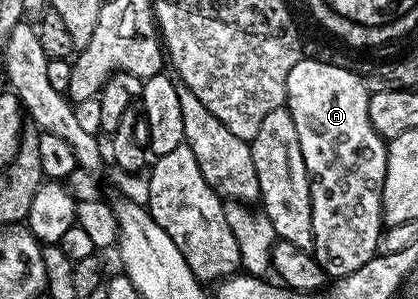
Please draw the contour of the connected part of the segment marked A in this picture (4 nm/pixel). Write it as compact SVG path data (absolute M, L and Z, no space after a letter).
M311 56L300 57L297 64L289 72L287 81L287 101L285 108L293 116L293 124L297 128L297 140L301 144L301 156L305 160L307 177L311 180L311 215L313 216L313 240L315 241L314 255L317 264L323 269L324 275L328 279L334 280L349 276L349 272L357 272L361 264L365 264L370 258L374 258L381 246L381 239L385 229L383 221L383 205L381 204L381 192L385 184L385 168L387 167L387 142L369 124L369 100L371 94L367 86L354 74L354 69L346 66L334 66L330 62L320 62L318 57Z

